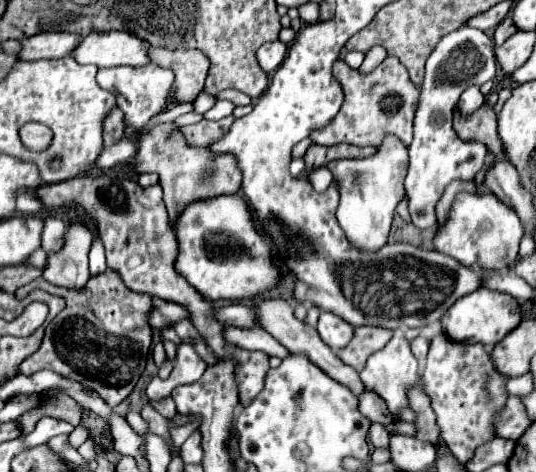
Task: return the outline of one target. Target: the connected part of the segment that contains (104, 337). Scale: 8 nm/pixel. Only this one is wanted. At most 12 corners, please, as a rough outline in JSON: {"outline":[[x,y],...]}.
{"outline":[[112,269],[62,295],[18,375],[50,369],[110,407],[132,393],[152,343],[150,295]]}

